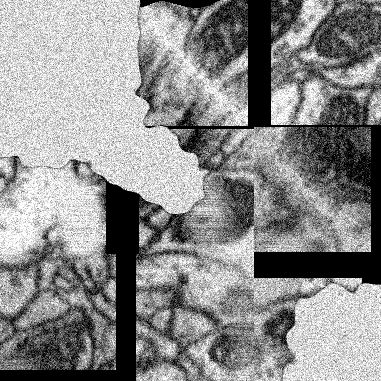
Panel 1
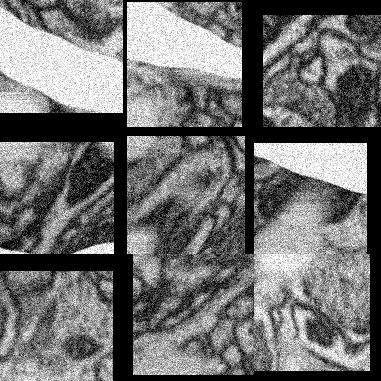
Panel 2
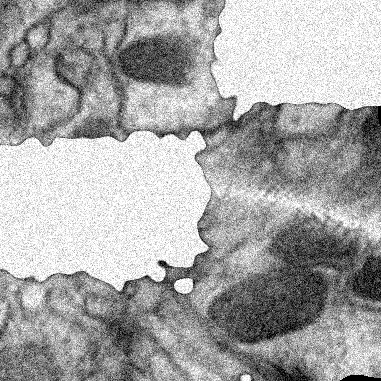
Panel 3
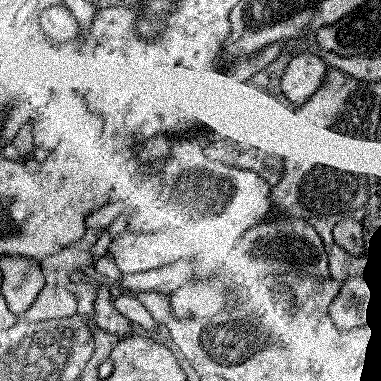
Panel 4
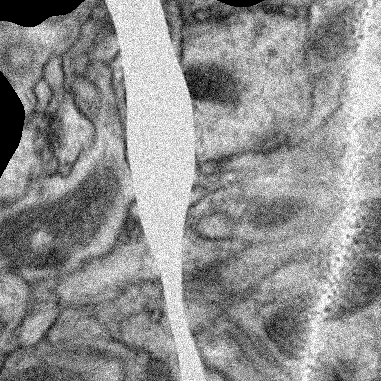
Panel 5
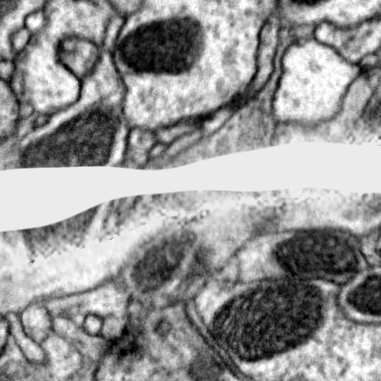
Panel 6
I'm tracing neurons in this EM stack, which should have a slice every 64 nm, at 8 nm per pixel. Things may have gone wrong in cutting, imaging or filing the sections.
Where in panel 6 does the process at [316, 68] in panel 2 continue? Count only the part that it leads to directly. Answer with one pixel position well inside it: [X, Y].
[315, 76]

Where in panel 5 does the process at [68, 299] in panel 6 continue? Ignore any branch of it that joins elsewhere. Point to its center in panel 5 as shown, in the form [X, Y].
[134, 301]

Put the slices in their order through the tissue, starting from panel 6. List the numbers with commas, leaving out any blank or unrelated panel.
6, 3, 5, 4, 1, 2

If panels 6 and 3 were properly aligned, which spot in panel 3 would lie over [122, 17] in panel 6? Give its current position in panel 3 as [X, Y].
[123, 29]

